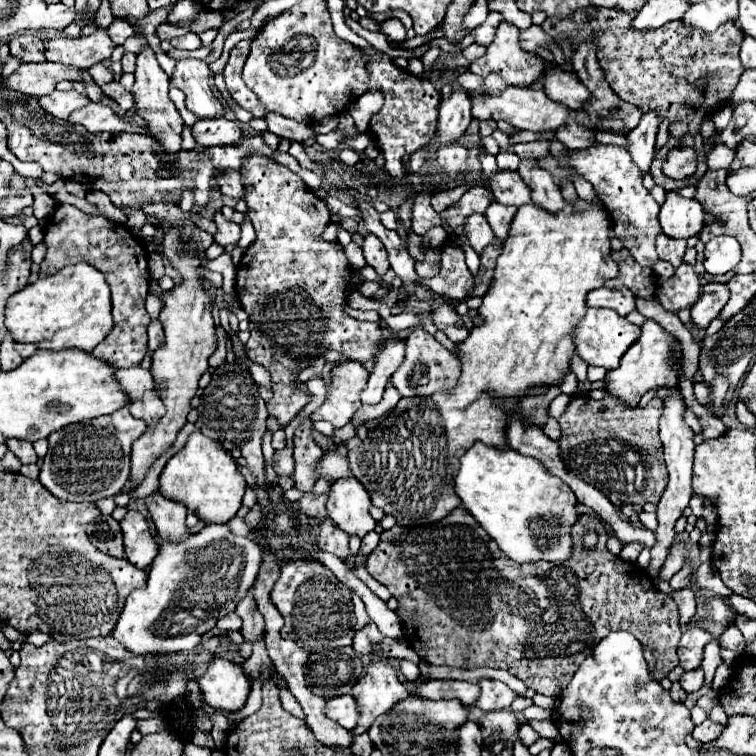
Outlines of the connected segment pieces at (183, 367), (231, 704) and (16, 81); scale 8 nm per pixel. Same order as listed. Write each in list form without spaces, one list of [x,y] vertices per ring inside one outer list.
[[[175,227],[169,229],[169,233],[165,233],[165,239],[161,245],[163,245],[163,253],[171,259],[173,267],[181,271],[183,283],[175,285],[171,291],[163,291],[157,281],[151,281],[149,285],[151,293],[163,299],[163,311],[159,315],[159,321],[163,323],[163,329],[165,329],[165,343],[153,355],[151,375],[155,381],[155,389],[159,391],[159,397],[167,407],[167,413],[155,425],[151,425],[147,433],[141,435],[141,439],[137,439],[137,443],[133,443],[131,475],[129,475],[131,489],[137,489],[143,483],[153,463],[163,453],[167,453],[167,449],[171,449],[171,445],[175,443],[177,433],[187,423],[187,413],[191,411],[191,399],[197,393],[199,377],[207,371],[209,367],[207,359],[215,351],[215,323],[211,317],[211,299],[207,297],[199,281],[199,275],[195,273],[195,267],[199,265],[197,259],[177,255],[177,249],[187,249],[187,245],[185,245],[185,237]]]
[[[213,657],[213,663],[209,663],[205,675],[197,679],[197,685],[205,703],[221,711],[239,711],[251,689],[241,665],[223,657]]]
[[[25,63],[21,65],[21,73],[13,73],[3,79],[3,87],[11,87],[29,97],[43,97],[53,91],[53,85],[61,79],[79,81],[77,67],[65,67],[61,63]]]

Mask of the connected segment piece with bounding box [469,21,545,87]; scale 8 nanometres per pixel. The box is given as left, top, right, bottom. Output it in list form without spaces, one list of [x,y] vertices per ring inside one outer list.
[[[503,21],[493,43],[487,47],[487,53],[475,59],[469,65],[469,71],[481,77],[485,77],[489,71],[497,71],[509,85],[521,87],[537,81],[545,69],[545,61],[539,55],[521,49],[519,35],[519,27]]]

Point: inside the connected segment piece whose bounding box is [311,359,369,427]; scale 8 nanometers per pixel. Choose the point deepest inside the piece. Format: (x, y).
(348, 379)

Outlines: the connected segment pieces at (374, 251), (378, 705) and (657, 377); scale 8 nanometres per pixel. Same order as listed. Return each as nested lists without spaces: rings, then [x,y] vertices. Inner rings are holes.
[[[373,233],[365,235],[365,241],[363,241],[363,255],[365,255],[367,265],[375,267],[375,271],[377,271],[379,275],[385,275],[385,273],[387,273],[387,269],[389,269],[387,249],[383,247],[381,239],[375,237]]]
[[[373,643],[373,655],[375,661],[367,665],[365,675],[361,675],[351,689],[361,713],[353,733],[365,733],[381,713],[389,711],[397,701],[409,695],[405,683],[399,681],[397,669],[383,655],[381,643]]]
[[[647,319],[641,325],[641,337],[623,355],[621,365],[607,373],[607,377],[605,377],[607,391],[611,395],[619,397],[625,405],[629,403],[631,407],[635,407],[639,403],[641,395],[647,393],[649,389],[657,389],[657,387],[665,387],[665,385],[675,387],[679,381],[677,361],[675,361],[677,349],[679,349],[679,339],[675,335],[671,335],[669,331],[665,331],[655,319]]]

